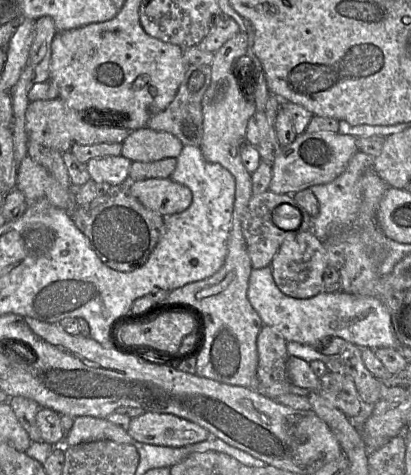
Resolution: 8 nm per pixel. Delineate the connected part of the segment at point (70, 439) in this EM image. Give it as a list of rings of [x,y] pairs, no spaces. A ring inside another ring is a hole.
[[[80,416],[74,418],[74,425],[66,434],[61,445],[74,446],[80,443],[90,443],[101,440],[132,445],[135,441],[128,434],[127,430],[111,423],[107,419]]]

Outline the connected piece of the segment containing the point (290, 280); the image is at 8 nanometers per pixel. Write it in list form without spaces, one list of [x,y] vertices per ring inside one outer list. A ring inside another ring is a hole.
[[[312,230],[297,232],[288,236],[275,254],[270,268],[275,284],[285,295],[295,299],[307,299],[324,291],[323,274],[327,267],[324,244]]]

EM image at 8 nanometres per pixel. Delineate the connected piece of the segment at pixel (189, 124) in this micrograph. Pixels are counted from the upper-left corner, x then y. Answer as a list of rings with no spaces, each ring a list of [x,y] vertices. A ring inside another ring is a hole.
[[[190,65],[173,101],[165,110],[153,115],[147,127],[173,134],[184,146],[199,147],[203,136],[202,99],[210,82],[211,65]]]

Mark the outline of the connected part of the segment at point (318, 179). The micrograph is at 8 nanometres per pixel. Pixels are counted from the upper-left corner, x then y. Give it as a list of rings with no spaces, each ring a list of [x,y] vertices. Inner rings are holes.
[[[304,132],[295,140],[281,147],[280,154],[272,164],[269,189],[277,194],[291,194],[318,184],[326,184],[337,178],[358,151],[357,138],[333,132]]]

